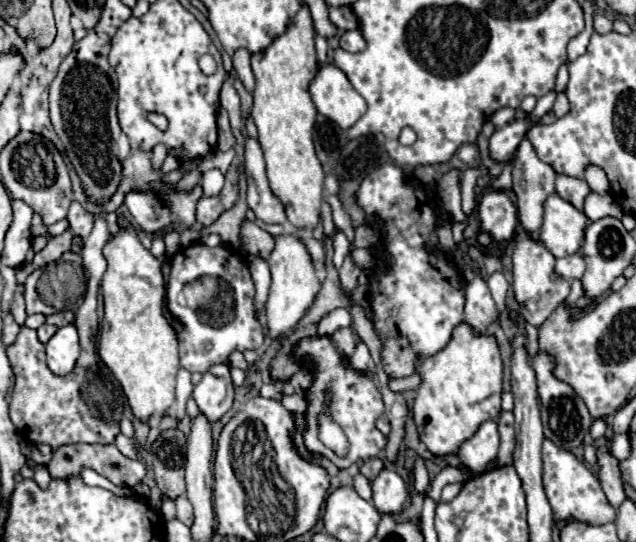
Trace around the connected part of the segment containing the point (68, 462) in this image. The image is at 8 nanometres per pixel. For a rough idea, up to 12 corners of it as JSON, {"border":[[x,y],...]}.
{"border":[[114,444],[60,446],[48,462],[52,478],[66,480],[92,468],[116,486],[146,476],[140,460]]}

